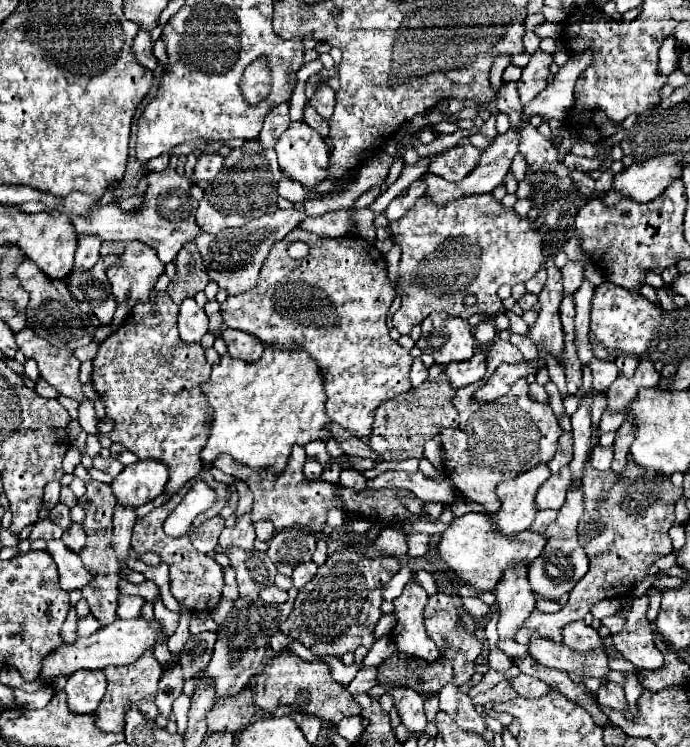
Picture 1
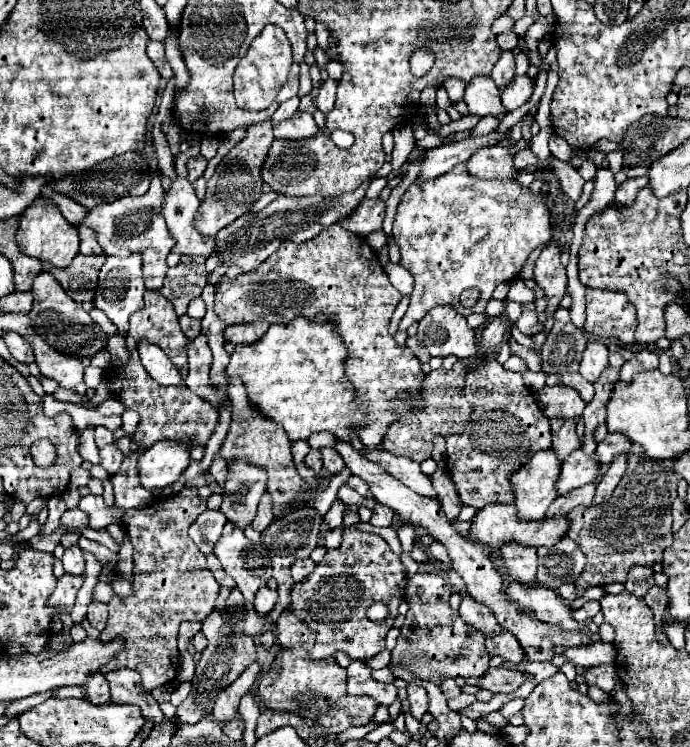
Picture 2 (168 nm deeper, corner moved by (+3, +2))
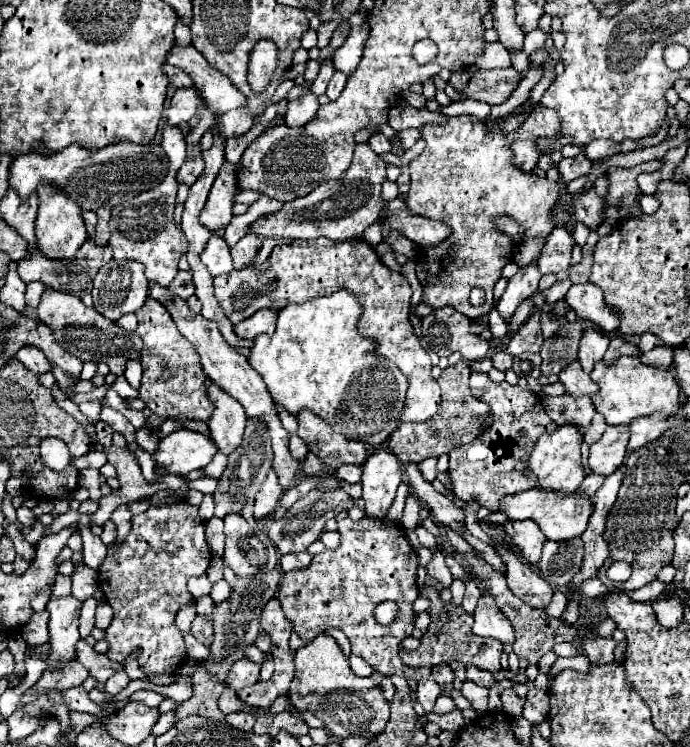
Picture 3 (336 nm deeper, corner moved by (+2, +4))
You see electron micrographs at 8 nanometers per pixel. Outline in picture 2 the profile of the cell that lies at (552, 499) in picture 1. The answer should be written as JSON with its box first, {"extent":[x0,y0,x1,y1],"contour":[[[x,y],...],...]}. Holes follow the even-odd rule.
{"extent":[556,451,600,495],"contour":[[[572,451],[572,455],[568,455],[562,463],[562,473],[560,473],[560,481],[556,485],[558,493],[564,495],[576,487],[582,487],[586,483],[596,481],[596,477],[600,475],[600,459],[596,453],[586,455],[584,451]]]}

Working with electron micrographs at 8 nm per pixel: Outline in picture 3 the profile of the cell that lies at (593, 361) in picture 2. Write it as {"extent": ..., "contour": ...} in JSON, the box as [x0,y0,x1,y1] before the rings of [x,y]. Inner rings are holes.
{"extent":[579,329,609,373],"contour":[[[585,329],[579,347],[579,363],[585,373],[591,373],[593,365],[599,363],[607,351],[609,337],[599,329]]]}

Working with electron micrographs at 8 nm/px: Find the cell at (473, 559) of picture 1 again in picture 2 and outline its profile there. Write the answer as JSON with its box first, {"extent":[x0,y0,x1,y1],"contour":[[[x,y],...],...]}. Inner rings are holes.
{"extent":[470,503,570,549],"contour":[[[492,503],[484,509],[478,511],[478,515],[472,519],[472,527],[470,527],[470,537],[472,541],[476,543],[484,543],[492,549],[498,549],[500,545],[508,543],[508,541],[516,541],[516,543],[522,543],[522,545],[532,545],[532,547],[552,547],[556,545],[568,531],[570,527],[570,521],[568,521],[568,515],[562,513],[562,515],[554,515],[554,517],[544,517],[544,519],[538,519],[538,521],[524,521],[518,517],[518,511],[512,503],[508,505],[502,505],[502,503]]]}

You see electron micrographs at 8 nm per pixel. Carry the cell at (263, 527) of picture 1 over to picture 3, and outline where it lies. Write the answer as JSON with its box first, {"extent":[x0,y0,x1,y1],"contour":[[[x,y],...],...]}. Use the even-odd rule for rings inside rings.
{"extent":[255,471,281,521],"contour":[[[269,471],[265,483],[261,485],[257,497],[255,497],[255,519],[261,521],[261,519],[267,519],[273,509],[279,505],[279,499],[281,499],[281,485],[277,483],[277,477],[273,471]]]}

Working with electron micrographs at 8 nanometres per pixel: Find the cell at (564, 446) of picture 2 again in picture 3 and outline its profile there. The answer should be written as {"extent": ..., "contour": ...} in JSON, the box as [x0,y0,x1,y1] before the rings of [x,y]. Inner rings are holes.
{"extent":[543,395,595,433],"contour":[[[569,395],[545,397],[543,403],[545,403],[545,413],[557,425],[573,425],[581,433],[585,433],[585,429],[589,427],[591,419],[595,415],[595,407],[589,397],[577,397],[577,399],[569,397]]]}

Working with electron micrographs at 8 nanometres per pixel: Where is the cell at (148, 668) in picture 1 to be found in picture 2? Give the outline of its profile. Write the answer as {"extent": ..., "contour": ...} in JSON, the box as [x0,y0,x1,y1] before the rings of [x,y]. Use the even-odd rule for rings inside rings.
{"extent":[100,489,218,691],"contour":[[[182,489],[166,501],[154,501],[144,509],[128,509],[124,515],[124,527],[134,545],[134,569],[132,569],[132,595],[114,595],[108,603],[110,617],[100,637],[122,637],[126,647],[118,651],[100,673],[108,673],[120,667],[136,669],[142,675],[144,691],[152,691],[160,685],[172,683],[180,669],[180,653],[176,647],[178,625],[182,621],[202,621],[214,611],[218,595],[218,581],[206,565],[206,555],[188,537],[190,525],[206,511],[206,499],[198,495],[198,489]]]}

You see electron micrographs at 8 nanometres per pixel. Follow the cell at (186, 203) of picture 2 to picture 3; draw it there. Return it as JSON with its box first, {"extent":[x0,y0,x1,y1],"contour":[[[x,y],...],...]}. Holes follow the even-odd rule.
{"extent":[199,235,233,277],"contour":[[[211,235],[209,243],[205,245],[205,251],[201,251],[199,259],[209,269],[209,273],[213,277],[225,275],[227,271],[233,269],[233,261],[231,261],[229,247],[227,247],[225,239],[223,237],[217,237],[217,235]]]}

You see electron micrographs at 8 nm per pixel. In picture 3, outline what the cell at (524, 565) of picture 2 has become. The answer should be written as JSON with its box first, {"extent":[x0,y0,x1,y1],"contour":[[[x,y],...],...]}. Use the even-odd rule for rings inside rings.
{"extent":[487,521,545,563],"contour":[[[507,521],[503,525],[487,525],[495,535],[503,533],[513,545],[519,549],[519,557],[525,563],[539,563],[541,559],[541,547],[545,543],[545,535],[541,535],[539,527],[533,521],[523,521],[523,523],[513,523]]]}

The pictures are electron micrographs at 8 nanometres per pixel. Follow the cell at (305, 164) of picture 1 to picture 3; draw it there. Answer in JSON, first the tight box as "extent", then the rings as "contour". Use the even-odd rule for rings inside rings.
{"extent":[285,93,319,127],"contour":[[[307,93],[301,99],[289,103],[289,109],[287,109],[287,115],[285,115],[285,125],[301,127],[301,125],[313,121],[313,115],[317,113],[317,109],[319,109],[317,99],[311,93]]]}

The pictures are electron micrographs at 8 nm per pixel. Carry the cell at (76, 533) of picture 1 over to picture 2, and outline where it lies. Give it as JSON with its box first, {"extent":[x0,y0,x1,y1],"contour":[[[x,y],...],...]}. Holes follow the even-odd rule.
{"extent":[62,545,84,575],"contour":[[[74,545],[74,547],[64,551],[62,563],[64,563],[66,573],[70,573],[70,575],[84,575],[84,557],[82,557],[82,549],[78,545]]]}

